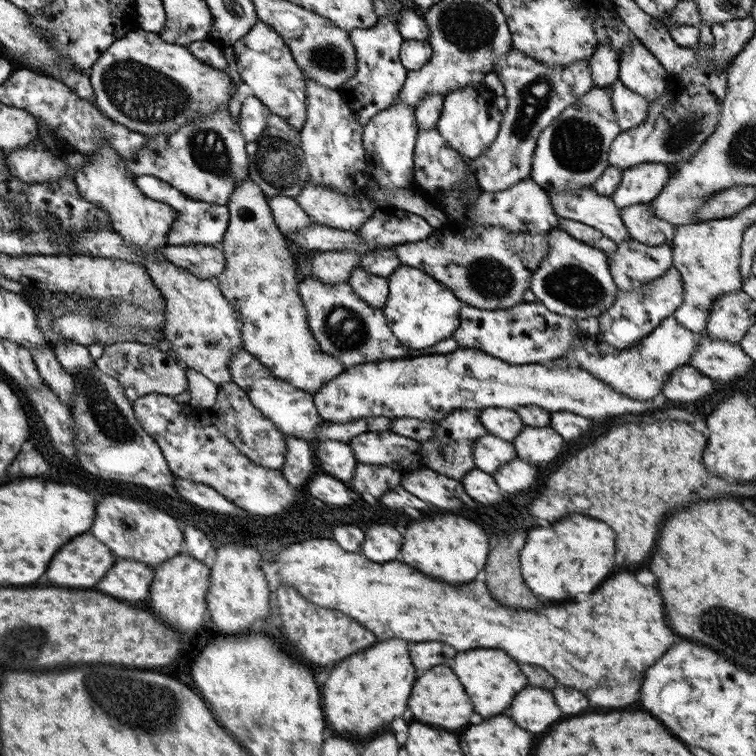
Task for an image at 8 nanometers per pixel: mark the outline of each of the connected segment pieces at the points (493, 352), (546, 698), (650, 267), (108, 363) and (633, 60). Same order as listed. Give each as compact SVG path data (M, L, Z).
M523 302L506 309L483 310L463 305L459 308L459 324L450 336L461 348L476 348L489 356L494 356L510 365L543 364L565 354L567 349L580 343L583 333L575 321L566 316L549 312L537 302Z
M523 688L517 692L517 696L511 700L509 710L513 722L533 734L549 730L561 718L551 692L541 688Z
M633 239L616 244L616 249L606 253L606 263L612 281L618 290L638 289L642 284L660 277L672 265L672 248L667 243L645 246Z
M136 341L113 343L103 348L104 351L97 360L97 367L103 374L117 379L123 387L123 396L129 404L151 393L174 398L188 388L185 368L175 359L171 360L166 352L161 352L158 348L139 344Z
M631 43L618 58L618 78L629 90L642 96L647 102L664 95L665 81L669 73L639 43Z

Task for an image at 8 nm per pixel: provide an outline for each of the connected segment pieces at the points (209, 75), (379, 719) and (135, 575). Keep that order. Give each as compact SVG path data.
M139 27L124 34L112 42L105 52L101 52L87 75L94 94L94 106L110 121L145 136L170 133L179 129L183 123L208 115L219 107L227 109L229 97L237 94L230 76L224 70L201 63L183 46L166 43L158 33L147 32Z
M381 640L337 662L321 686L321 706L327 724L339 736L360 744L383 730L407 708L407 696L415 682L405 640Z
M117 560L97 582L97 590L125 602L141 602L149 594L153 571L142 562Z

